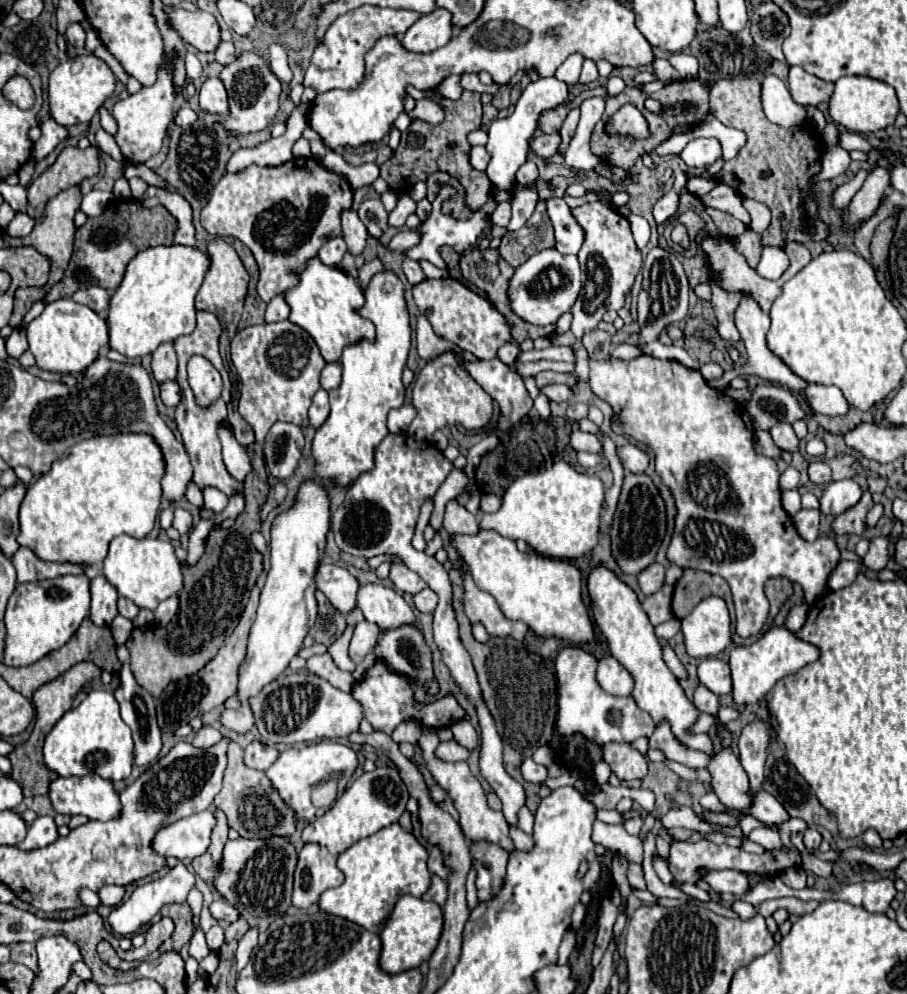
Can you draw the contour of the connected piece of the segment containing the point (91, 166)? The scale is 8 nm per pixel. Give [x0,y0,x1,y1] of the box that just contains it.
[27,147,99,219]

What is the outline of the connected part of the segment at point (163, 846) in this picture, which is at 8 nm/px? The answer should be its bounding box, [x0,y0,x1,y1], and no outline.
[153,809,215,859]

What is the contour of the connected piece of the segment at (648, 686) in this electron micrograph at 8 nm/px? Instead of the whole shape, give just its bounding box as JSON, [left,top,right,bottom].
[587,563,713,753]

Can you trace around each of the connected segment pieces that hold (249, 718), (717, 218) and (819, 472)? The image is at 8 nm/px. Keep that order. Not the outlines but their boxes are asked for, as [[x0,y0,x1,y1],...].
[[221,705,255,735],[705,207,745,237],[809,459,831,485]]

